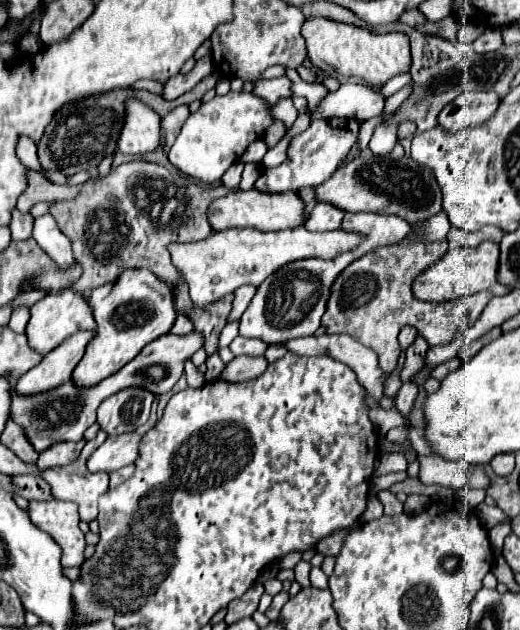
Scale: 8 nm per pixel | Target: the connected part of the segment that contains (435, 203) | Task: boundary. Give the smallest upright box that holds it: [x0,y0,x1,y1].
[317,149,441,225]

